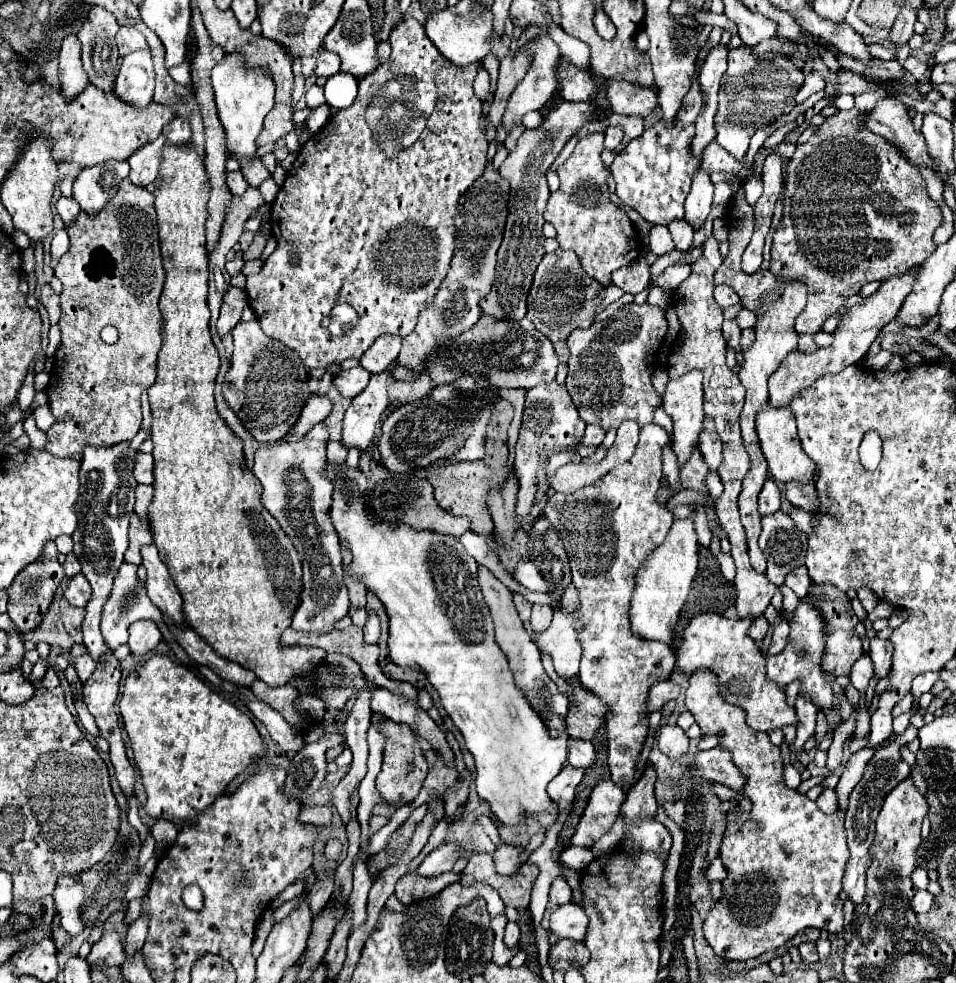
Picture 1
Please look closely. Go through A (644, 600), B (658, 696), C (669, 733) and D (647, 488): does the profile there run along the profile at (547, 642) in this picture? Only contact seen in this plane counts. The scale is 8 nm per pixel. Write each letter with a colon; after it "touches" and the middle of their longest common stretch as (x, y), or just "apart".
A: apart
B: apart
C: apart
D: touches (579, 640)

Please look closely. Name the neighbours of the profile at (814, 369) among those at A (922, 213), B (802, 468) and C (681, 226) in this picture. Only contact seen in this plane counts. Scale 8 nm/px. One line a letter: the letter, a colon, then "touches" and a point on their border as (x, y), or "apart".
A: touches (901, 273)
B: touches (778, 406)
C: apart

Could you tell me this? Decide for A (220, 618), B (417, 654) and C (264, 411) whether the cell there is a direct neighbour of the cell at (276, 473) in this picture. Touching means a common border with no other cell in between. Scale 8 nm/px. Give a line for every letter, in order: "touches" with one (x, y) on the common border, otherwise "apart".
A: touches (286, 535)
B: touches (330, 502)
C: touches (273, 441)

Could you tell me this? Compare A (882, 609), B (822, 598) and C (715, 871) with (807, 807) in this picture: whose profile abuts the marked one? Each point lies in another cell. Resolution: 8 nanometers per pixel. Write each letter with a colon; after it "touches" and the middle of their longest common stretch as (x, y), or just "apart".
A: apart
B: apart
C: touches (725, 867)

